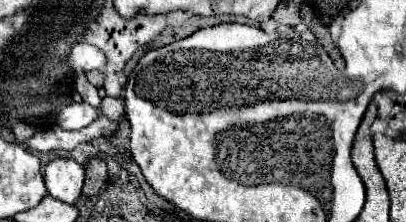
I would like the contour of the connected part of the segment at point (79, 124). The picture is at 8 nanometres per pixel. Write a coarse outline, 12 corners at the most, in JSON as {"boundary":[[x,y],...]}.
{"boundary":[[72,103],[60,111],[62,129],[84,129],[98,111],[88,103]]}

